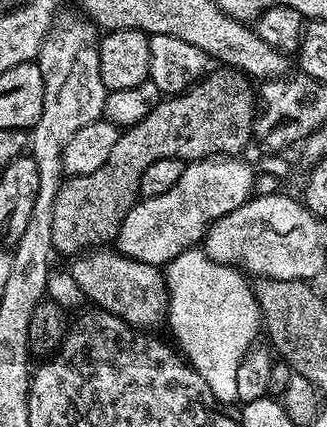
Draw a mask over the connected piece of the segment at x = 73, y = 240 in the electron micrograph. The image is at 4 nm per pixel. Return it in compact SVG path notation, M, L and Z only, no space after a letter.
M228 67L218 70L218 73L210 72L202 76L180 95L166 96L138 125L128 126L118 136L115 147L111 147L111 155L107 155L107 161L101 167L87 175L70 176L64 182L55 195L51 218L51 239L58 254L77 255L104 246L109 240L112 242L117 237L117 228L123 224L129 209L131 213L138 200L141 176L151 163L168 157L176 157L178 161L188 163L199 161L202 157L240 154L240 149L245 145L245 131L247 135L247 130L255 120L255 89L249 86L252 85L250 78L244 73Z

